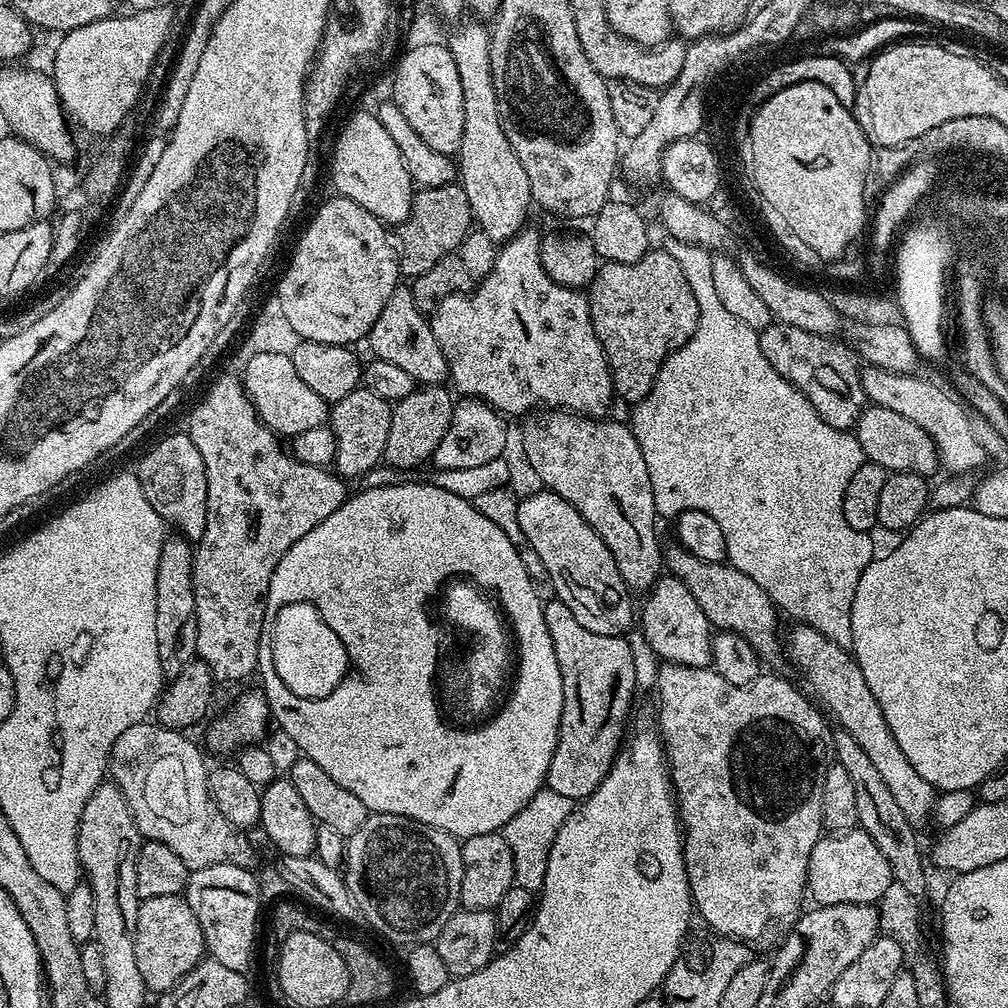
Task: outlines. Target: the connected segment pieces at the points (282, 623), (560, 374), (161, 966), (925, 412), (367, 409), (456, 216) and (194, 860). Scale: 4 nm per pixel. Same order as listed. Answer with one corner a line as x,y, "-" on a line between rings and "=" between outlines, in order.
286,602
276,607
272,620
266,624
269,627
271,669
284,685
282,691
291,696
320,696
336,686
344,670
344,644
336,638
330,618
323,616
323,608
310,604
305,610
=
531,226
525,227
517,236
513,236
511,240
507,241
497,251
496,260
493,262
488,276
481,279
475,285
477,286
476,292
470,293
469,296
464,296
465,294
453,294
442,298
442,302
436,305
430,316
430,323
434,330
434,338
438,338
438,346
442,350
442,354
448,363
448,375
451,383
456,383
457,389
455,388
455,391
457,393
460,391
460,394
468,398
484,400
501,414
507,414
509,417
512,417
518,415
519,412
524,412
523,414
531,413
537,406
547,406
552,410
567,409
567,411
578,412
593,418
603,417
607,413
604,411
611,406
612,400
614,401
612,372
608,368
608,359
604,356
602,346
598,342
598,334
594,334
588,297
583,291
567,288
565,285
560,285
558,282
552,281
547,276
546,270
540,264
541,241
541,234
536,233
=
183,895
166,898
150,898
141,903
136,923
134,954
138,957
138,970
142,973
142,982
149,993
169,992
194,966
205,959
204,935
194,910
190,910
=
874,364
859,369
858,375
865,397
875,407
894,410
894,414
902,414
902,418
918,422
918,426
922,426
930,434
932,441
936,443
939,467
945,468
945,473
969,474
968,472
983,466
984,448
964,413
965,405
959,399
956,401
946,389
939,388
932,380
923,380
919,374
891,372
890,369
879,368
=
357,386
346,398
335,401
330,408
330,427
336,436
334,468
341,477
360,476
376,463
381,463
386,450
386,438
390,434
393,405
371,392
365,386
=
460,183
420,188
412,197
410,214
398,225
398,263
401,277
414,278
418,274
426,274
426,270
430,270
430,266
434,266
438,258
453,255
473,228
470,198
466,198
466,190
=
156,722
130,726
115,740
108,756
107,773
127,802
127,808
135,820
136,829
143,839
162,842
178,854
190,872
214,865
238,865
240,868
252,866
254,850
245,833
230,826
230,822
219,813
218,806
208,790
208,768
197,746
183,731
162,727

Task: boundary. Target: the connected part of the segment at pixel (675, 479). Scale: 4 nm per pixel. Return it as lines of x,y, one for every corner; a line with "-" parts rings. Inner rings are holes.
669,239
666,250
682,266
682,274
686,274
686,282
690,282
690,290
694,290
694,298
700,307
698,326
694,334
678,350
674,350
664,359
664,365
658,370
654,386
650,394
646,394
644,400
635,401
630,419
630,427
638,446
642,450
642,458
646,458
646,470
650,470
650,486
654,494
657,513
661,517
675,518
688,508
702,510
722,526
722,535
726,538
726,550
728,551
727,563
746,574
746,578
754,578
762,590
776,605
781,613
789,612
793,621
808,624
814,630
826,634
830,642
834,642
842,648
851,649
852,646
852,603
854,602
854,590
858,590
858,578
866,570
866,566
874,558
872,552
872,536
867,532
854,530
850,522
846,522
846,514
842,514
842,498
846,494
846,486
850,486
850,478
854,478
854,470
866,463
866,457
862,446
856,441
851,431
843,428
835,428
826,423
808,399
798,391
793,384
770,362
766,362
766,354
762,354
760,345
760,332
742,322
735,314
730,314
718,293
714,288
714,279
711,273
713,253
701,244
691,244
686,240

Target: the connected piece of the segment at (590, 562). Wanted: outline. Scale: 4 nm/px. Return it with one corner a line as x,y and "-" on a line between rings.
539,490
533,496
528,496
519,501
517,506
518,525
521,526
524,535
523,543
532,544
532,552
540,559
548,580
552,583
555,599
560,600
566,606
570,606
570,614
586,630
594,630
594,634
606,634
607,636
624,636
627,628
634,624
634,608
632,612
632,600
630,589
625,584
622,574
618,574
618,566
614,566
614,558
602,542
602,538
578,514
578,510
566,498
562,498
557,492

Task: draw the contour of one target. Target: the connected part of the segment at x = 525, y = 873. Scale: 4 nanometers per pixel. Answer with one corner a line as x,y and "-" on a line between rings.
545,787
534,796
502,829
502,835
510,846
514,859
515,885
531,892
544,887
545,866
552,849
557,830
564,825
566,818
575,811
576,802

